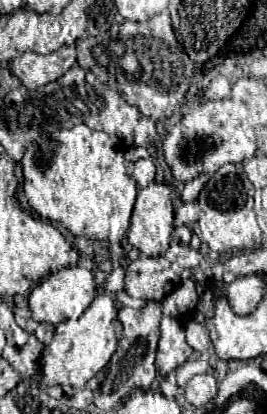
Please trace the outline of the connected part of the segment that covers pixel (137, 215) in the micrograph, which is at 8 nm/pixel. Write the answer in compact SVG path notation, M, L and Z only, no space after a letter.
M151 181L147 187L139 187L131 215L131 227L127 231L127 241L143 255L163 255L173 237L173 217L173 189L165 181Z

